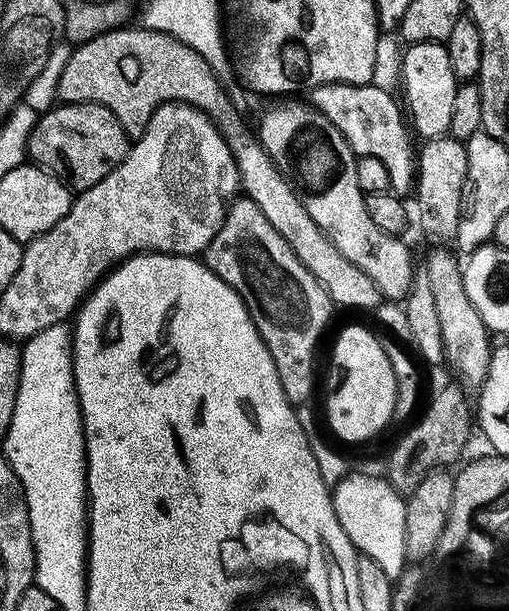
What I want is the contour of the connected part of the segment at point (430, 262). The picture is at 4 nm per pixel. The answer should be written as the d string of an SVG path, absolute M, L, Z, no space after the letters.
M435 250L428 258L425 271L433 286L433 302L437 302L437 318L440 319L443 331L444 361L460 376L458 379L464 389L478 390L483 387L483 380L488 376L493 351L493 344L487 341L489 329L485 326L481 314L477 314L475 307L469 302L469 294L465 294L460 261L457 262L453 257L441 252L444 251Z

